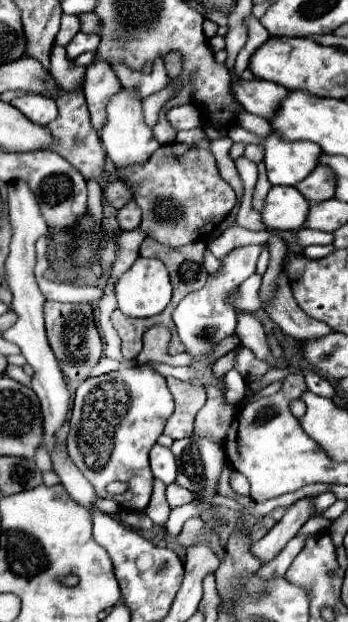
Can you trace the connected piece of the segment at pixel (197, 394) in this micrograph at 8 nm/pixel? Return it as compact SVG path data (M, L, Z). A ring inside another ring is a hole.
M167 378L167 386L175 398L175 412L165 426L165 434L173 440L193 434L195 414L203 408L207 396L203 388L195 388L177 378Z

